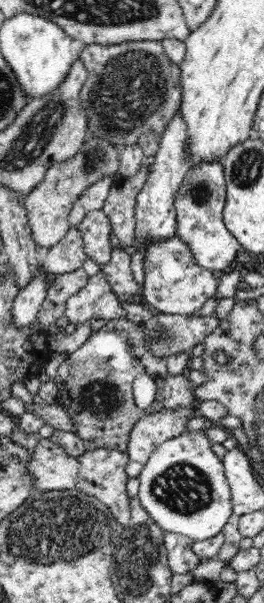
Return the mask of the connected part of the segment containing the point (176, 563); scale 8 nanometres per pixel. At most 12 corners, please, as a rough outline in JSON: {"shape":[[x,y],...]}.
{"shape":[[165,532],[168,568],[173,575],[196,568],[202,560],[194,542]]}

